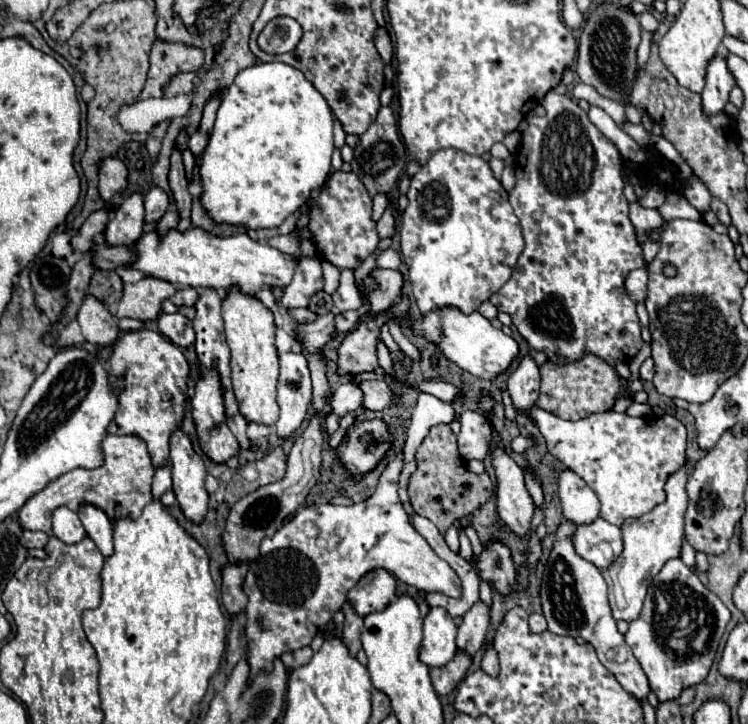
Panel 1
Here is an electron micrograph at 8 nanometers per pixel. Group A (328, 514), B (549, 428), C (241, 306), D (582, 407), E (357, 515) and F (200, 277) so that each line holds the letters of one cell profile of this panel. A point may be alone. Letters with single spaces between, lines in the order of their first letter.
A E
B
C
D
F

